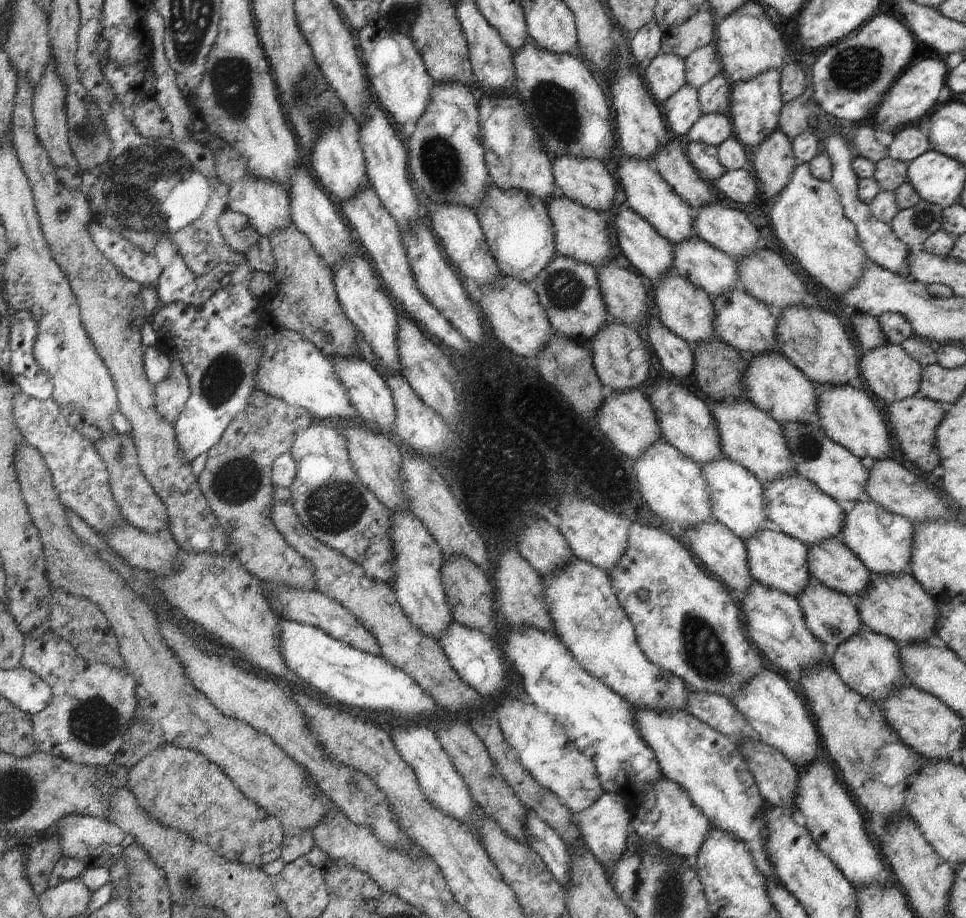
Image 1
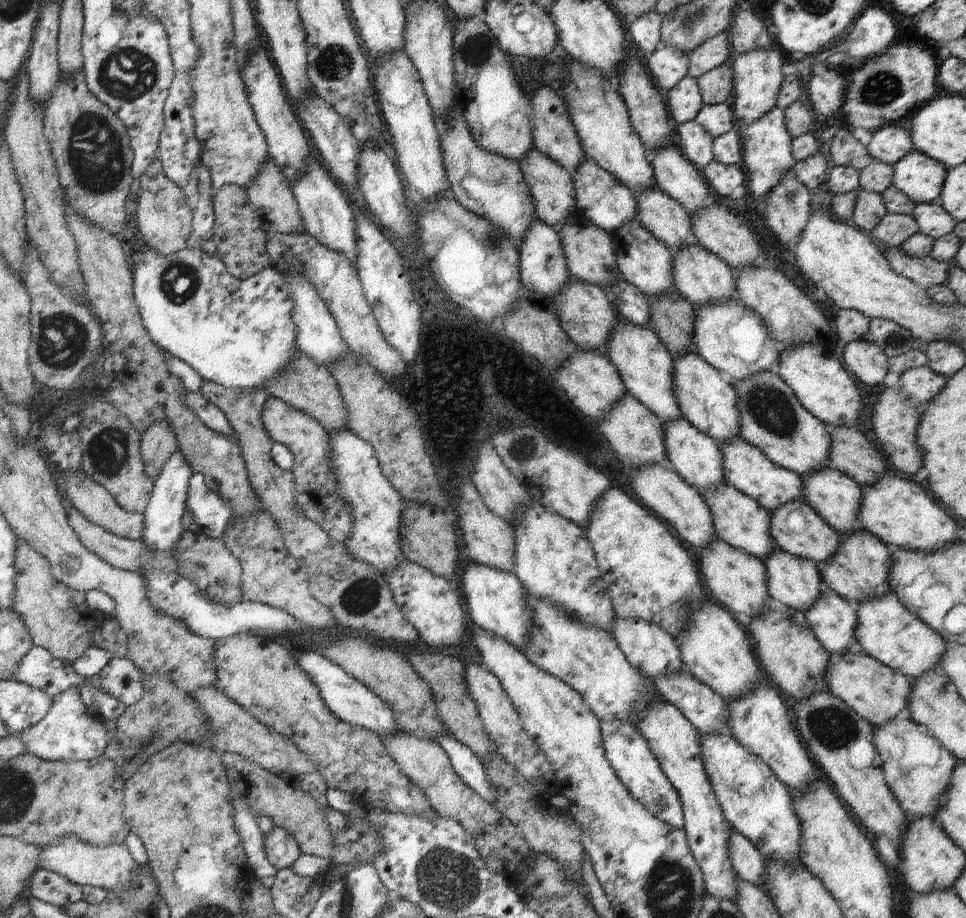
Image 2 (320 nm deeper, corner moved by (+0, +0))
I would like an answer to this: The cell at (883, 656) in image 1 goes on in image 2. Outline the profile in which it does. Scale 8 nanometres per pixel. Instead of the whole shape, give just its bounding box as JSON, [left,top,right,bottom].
[802,592,858,654]

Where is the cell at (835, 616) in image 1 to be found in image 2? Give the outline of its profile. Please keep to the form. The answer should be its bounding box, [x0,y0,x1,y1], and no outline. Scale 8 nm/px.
[762,547,823,612]

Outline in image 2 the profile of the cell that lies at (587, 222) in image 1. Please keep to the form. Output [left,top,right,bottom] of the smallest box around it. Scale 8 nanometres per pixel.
[519,146,578,227]

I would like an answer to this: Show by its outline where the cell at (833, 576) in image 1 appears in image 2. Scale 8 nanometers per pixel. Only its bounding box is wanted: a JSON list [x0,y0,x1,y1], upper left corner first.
[769,499,841,563]

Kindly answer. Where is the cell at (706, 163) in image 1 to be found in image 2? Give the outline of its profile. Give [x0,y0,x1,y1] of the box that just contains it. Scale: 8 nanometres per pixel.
[679,120,714,169]

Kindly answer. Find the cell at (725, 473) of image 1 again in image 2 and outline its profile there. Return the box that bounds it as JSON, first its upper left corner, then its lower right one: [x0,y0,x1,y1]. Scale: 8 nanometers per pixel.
[663,417,726,489]

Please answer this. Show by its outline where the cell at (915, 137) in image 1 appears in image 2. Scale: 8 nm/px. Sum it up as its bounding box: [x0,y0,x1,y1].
[866,124,915,165]

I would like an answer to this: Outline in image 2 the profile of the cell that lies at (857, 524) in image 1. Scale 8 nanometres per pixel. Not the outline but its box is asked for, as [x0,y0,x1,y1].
[801,465,863,534]

